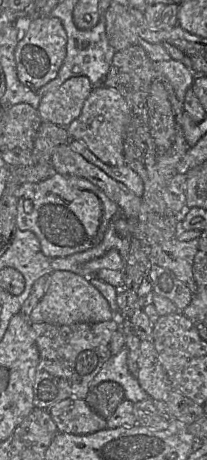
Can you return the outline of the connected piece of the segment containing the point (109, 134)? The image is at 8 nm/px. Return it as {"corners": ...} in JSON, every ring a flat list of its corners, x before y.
{"corners":[[105,85,93,87,86,99,81,114,67,127,71,140,83,142,102,162,111,166,125,165,124,135,130,121,130,109,125,98]]}

